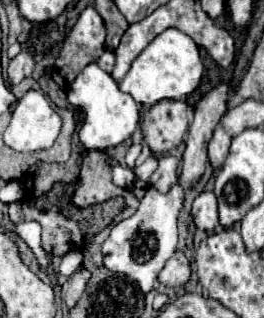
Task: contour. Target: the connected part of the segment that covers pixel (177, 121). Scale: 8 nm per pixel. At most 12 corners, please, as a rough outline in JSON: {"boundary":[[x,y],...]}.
{"boundary":[[183,100],[143,112],[143,140],[153,156],[134,168],[149,180],[159,158],[179,146],[187,126]]}

